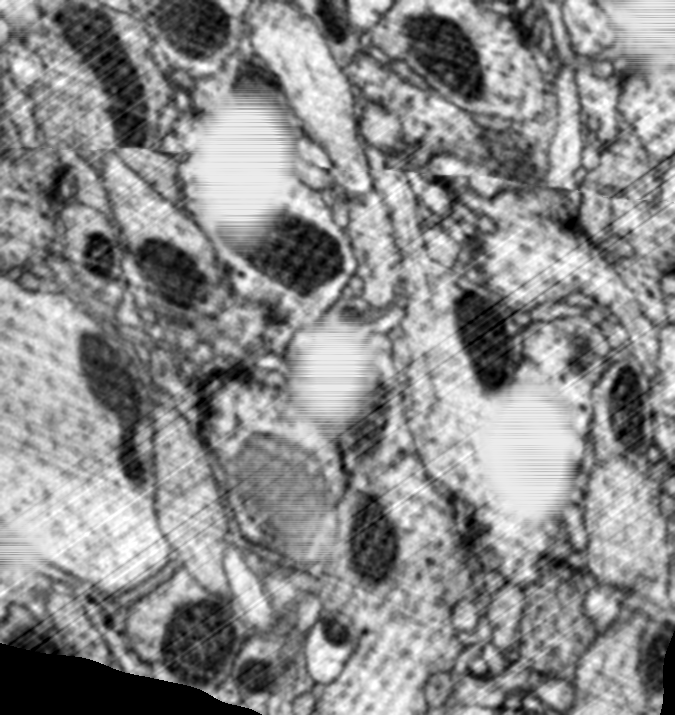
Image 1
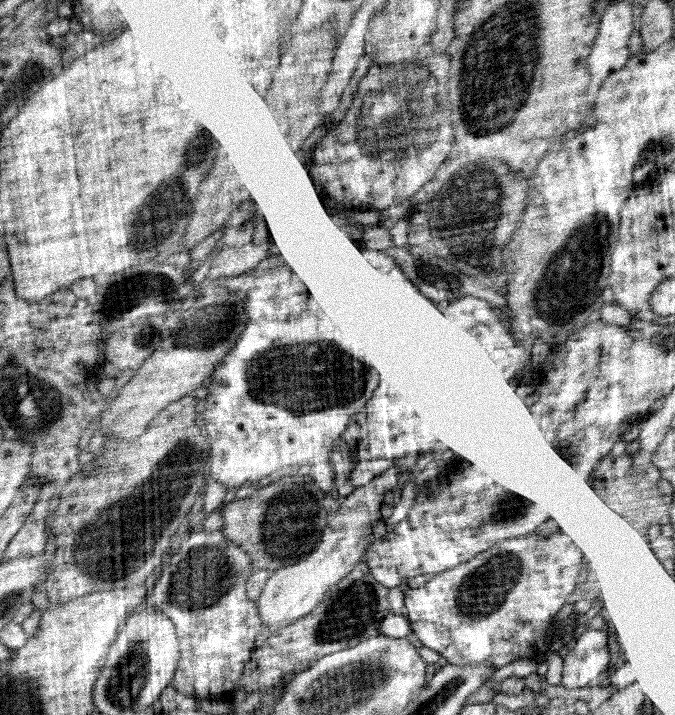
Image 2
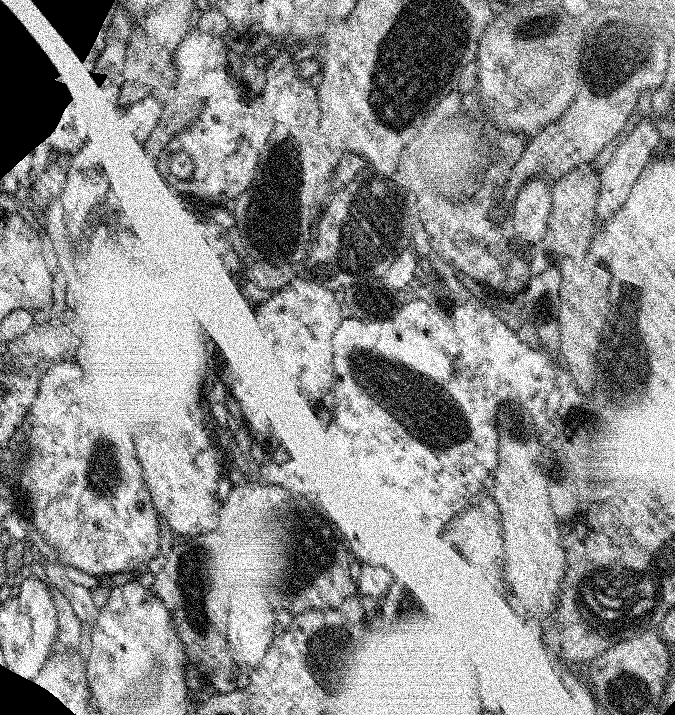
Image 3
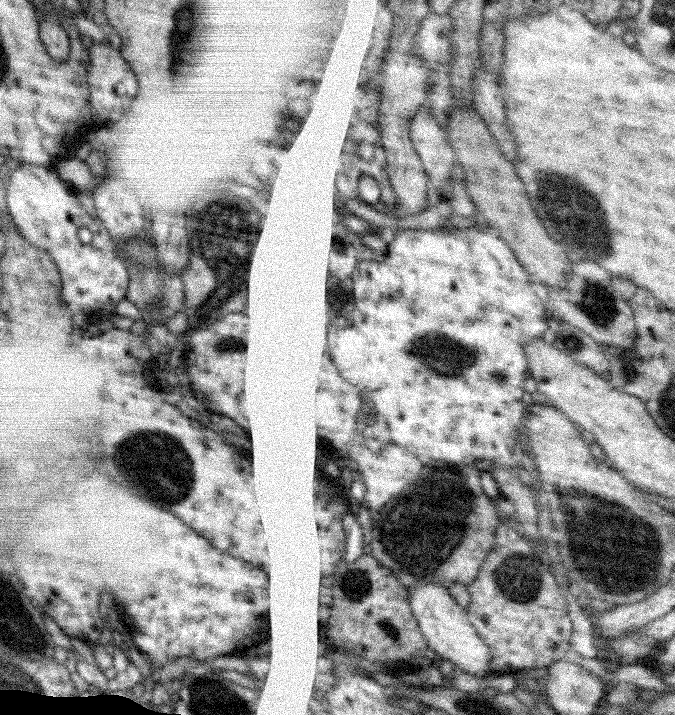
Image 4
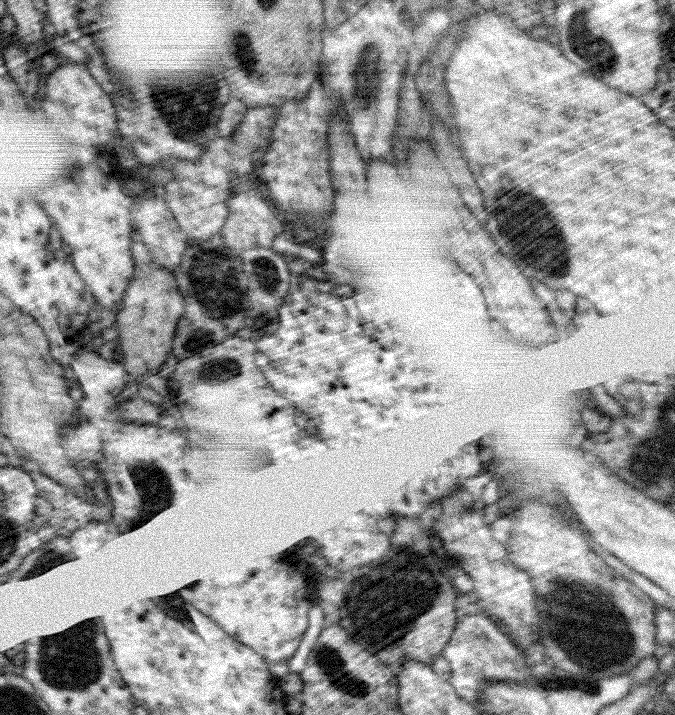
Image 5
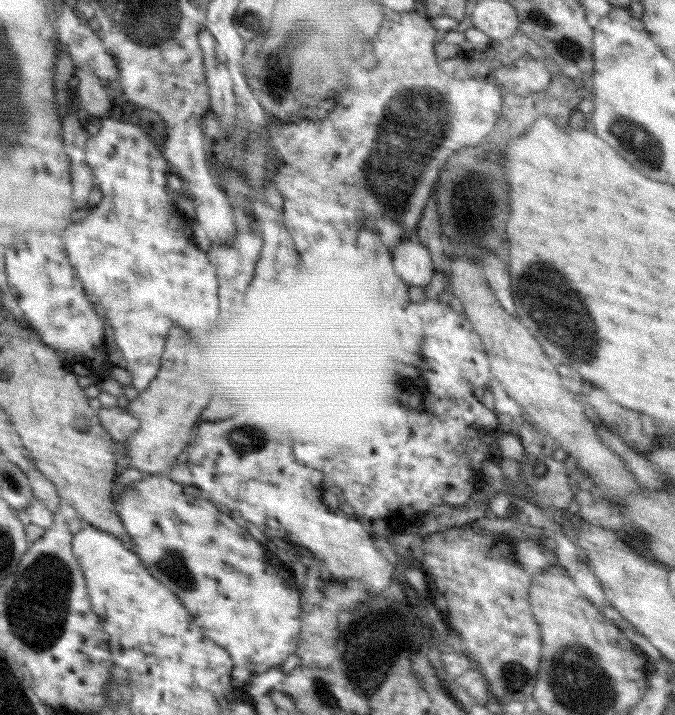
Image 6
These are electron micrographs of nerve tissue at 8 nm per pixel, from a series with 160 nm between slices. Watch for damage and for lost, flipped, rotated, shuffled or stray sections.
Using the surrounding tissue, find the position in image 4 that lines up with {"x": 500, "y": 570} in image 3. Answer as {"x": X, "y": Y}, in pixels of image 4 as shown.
{"x": 588, "y": 446}

